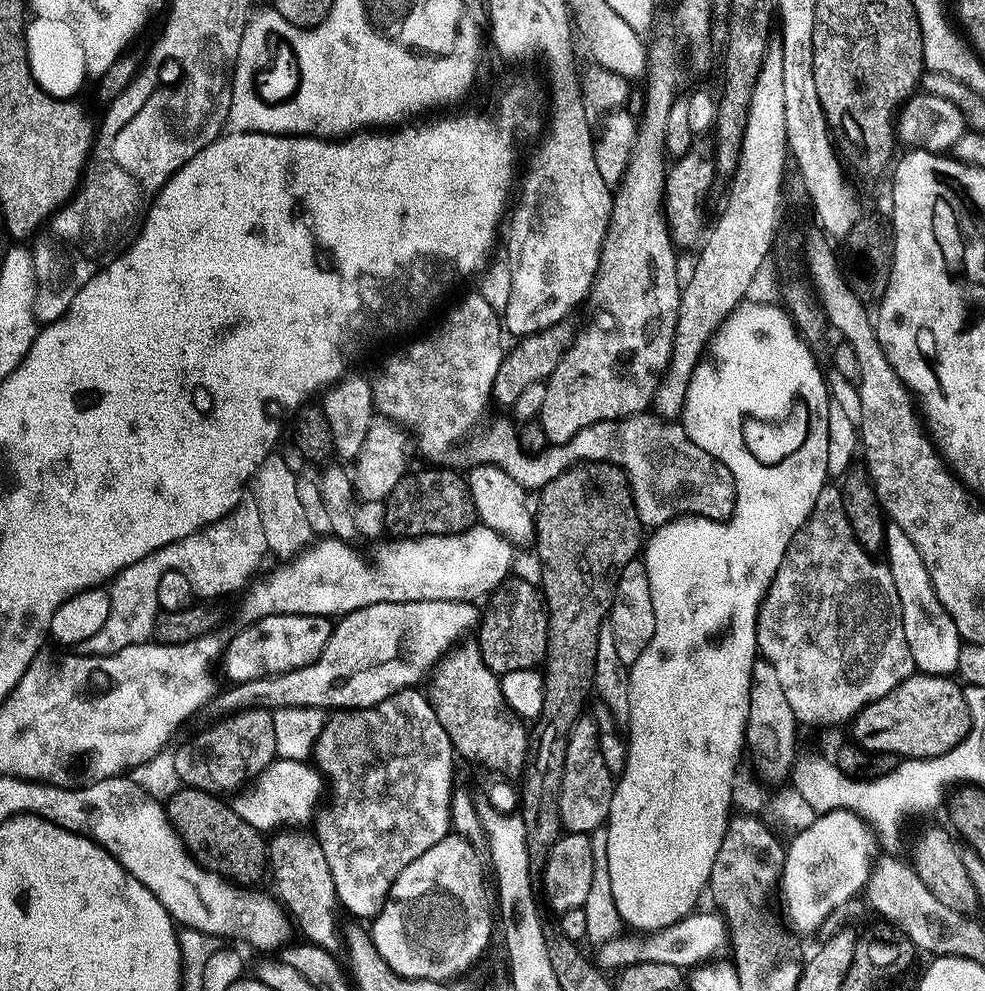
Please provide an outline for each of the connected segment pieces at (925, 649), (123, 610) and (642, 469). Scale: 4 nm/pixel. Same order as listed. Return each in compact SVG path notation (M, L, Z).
M892 526L886 532L887 552L886 560L892 569L894 586L898 586L904 607L906 642L910 642L910 654L917 669L925 676L955 677L960 671L959 659L962 658L965 643L958 634L958 626L954 626L954 618L950 618L946 606L942 606L934 590L934 582L926 570L926 562L922 562L922 554L918 554L918 546L910 542L901 528Z
M253 502L241 503L240 507L235 508L229 516L222 518L217 524L209 524L198 534L194 534L182 542L174 542L170 546L158 550L150 558L146 558L142 562L136 563L134 567L120 573L110 588L111 612L107 616L102 630L94 638L78 644L76 646L77 655L113 656L130 646L149 643L155 635L156 620L161 611L158 602L158 586L166 574L171 572L186 574L186 578L190 578L193 593L197 597L205 596L206 599L212 600L215 596L228 596L231 592L241 591L240 593L243 593L253 583L254 577L252 575L263 566L264 559L269 559L269 556L265 528L262 527L258 506Z
M652 414L602 422L582 430L570 443L549 447L542 458L535 461L536 472L524 472L524 467L530 463L530 457L520 448L518 436L496 428L484 444L483 459L495 464L503 472L509 472L514 482L518 482L525 490L542 490L547 484L554 482L554 478L558 478L563 472L569 472L577 464L613 464L627 474L628 483L632 486L632 497L636 500L636 509L640 511L640 520L645 526L663 526L685 516L703 516L705 520L727 522L736 515L736 483L732 481L727 468L719 464L709 452L694 446L694 442L679 423L665 422Z

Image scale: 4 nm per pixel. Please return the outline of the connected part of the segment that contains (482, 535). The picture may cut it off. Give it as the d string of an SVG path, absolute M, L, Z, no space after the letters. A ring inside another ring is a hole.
M477 526L460 536L422 536L418 540L397 539L396 544L384 544L376 552L376 565L368 568L368 564L355 552L351 543L344 543L337 538L329 538L313 543L310 548L301 552L296 559L285 563L277 572L272 572L268 580L253 583L243 597L244 605L240 612L244 615L245 625L257 624L271 616L277 618L293 618L304 616L316 604L320 591L324 588L324 612L328 616L343 618L351 612L357 612L379 604L409 604L410 602L480 602L480 599L491 597L493 593L504 587L513 575L512 563L517 553L513 545L494 530Z

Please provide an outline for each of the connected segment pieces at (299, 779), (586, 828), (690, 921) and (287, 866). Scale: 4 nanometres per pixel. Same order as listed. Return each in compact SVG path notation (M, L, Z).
M278 758L247 791L235 797L234 807L236 813L261 834L272 834L277 830L303 829L303 824L311 822L323 796L325 799L326 781L311 763L284 761Z
M582 718L570 734L570 746L566 750L566 774L562 778L560 817L564 832L578 836L596 834L607 825L617 781L609 768L609 757L602 747L599 727L592 718Z
M695 912L686 919L680 920L672 927L664 928L658 933L644 936L633 936L630 940L617 938L601 952L601 963L610 968L614 962L620 965L633 965L638 963L674 965L681 970L692 970L701 967L714 959L728 942L727 921L716 912L702 914Z
M282 832L275 835L269 845L269 869L274 876L277 899L301 928L309 943L336 954L343 949L342 928L338 926L337 912L340 912L337 887L334 886L333 872L321 850L320 841L304 832Z

